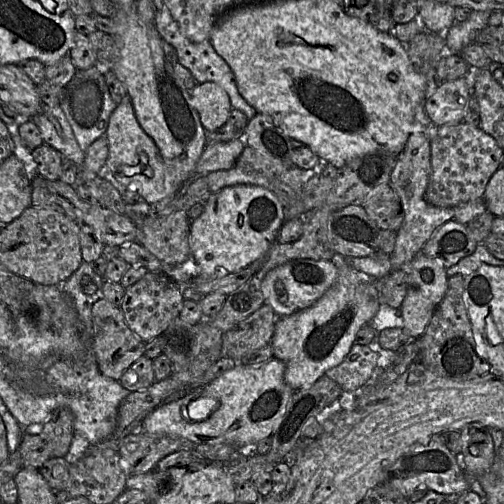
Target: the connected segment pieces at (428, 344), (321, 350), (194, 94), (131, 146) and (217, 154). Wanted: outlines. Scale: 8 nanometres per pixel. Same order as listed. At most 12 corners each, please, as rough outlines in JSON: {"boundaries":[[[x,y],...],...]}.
{"boundaries":[[[447,291],[418,339],[420,360],[454,381],[490,373],[463,299]],[[338,278],[276,319],[273,357],[294,391],[339,365],[379,310],[380,285]],[[203,82],[190,92],[206,132],[227,122],[232,106],[223,88]],[[127,96],[111,114],[106,165],[150,205],[189,179],[165,162]],[[244,139],[208,143],[194,174],[232,168]]]}

